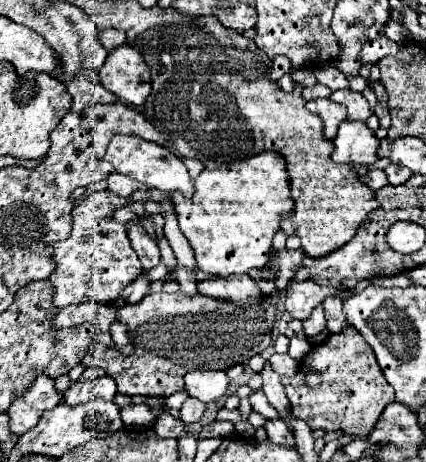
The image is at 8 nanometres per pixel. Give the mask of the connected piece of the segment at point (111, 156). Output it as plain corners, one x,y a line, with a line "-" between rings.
119,134
119,136
113,136
113,140
111,140
111,144
105,152
105,160
113,164
115,172
125,174
133,180
139,180
139,182
143,182
151,188
157,188
157,190
163,190
163,192
179,190
187,198
193,196
193,180
189,178
189,172
187,172
185,164
167,146
147,142
147,140
139,140
137,136

